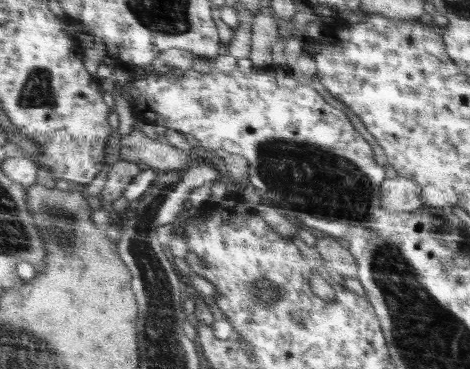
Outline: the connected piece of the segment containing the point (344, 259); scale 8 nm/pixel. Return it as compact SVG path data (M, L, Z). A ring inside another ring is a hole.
M324 235L317 239L315 247L325 262L324 268L332 270L343 277L356 277L359 268L356 260L348 249L342 247L337 238Z

